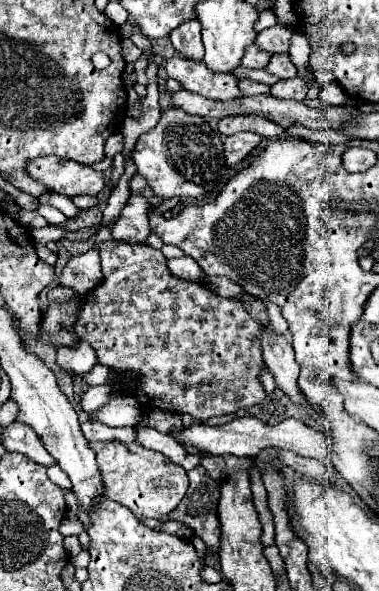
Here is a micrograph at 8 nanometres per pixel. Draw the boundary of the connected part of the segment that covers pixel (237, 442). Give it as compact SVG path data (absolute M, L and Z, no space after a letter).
M244 416L244 418L234 418L232 422L228 422L224 426L206 426L206 424L190 426L190 428L172 432L172 436L180 444L192 444L192 446L196 446L196 448L200 448L200 450L204 450L212 456L234 454L234 456L256 458L260 454L260 450L264 450L264 448L284 448L284 450L292 450L296 454L300 454L300 456L314 458L314 460L318 460L318 462L322 462L324 466L330 468L326 434L322 430L308 428L306 424L302 424L300 420L294 420L294 418L286 418L278 426L268 426L254 416Z

